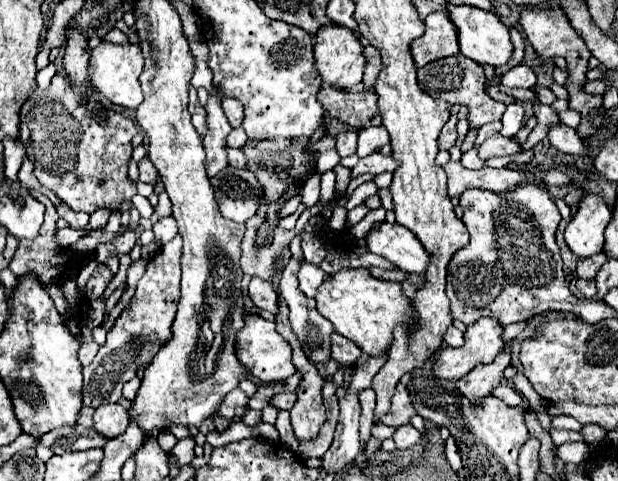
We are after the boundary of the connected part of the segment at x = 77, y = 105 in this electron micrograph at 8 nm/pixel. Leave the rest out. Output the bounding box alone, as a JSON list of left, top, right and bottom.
[20,74,138,214]

